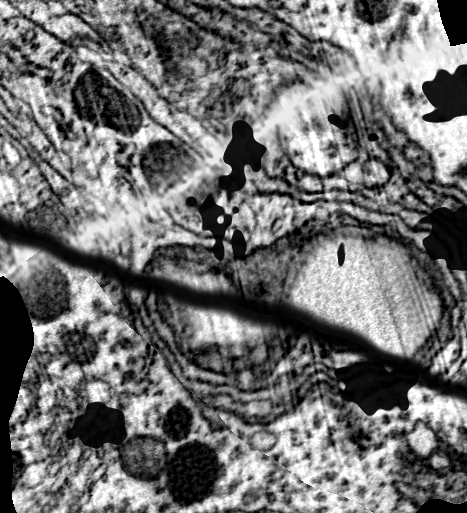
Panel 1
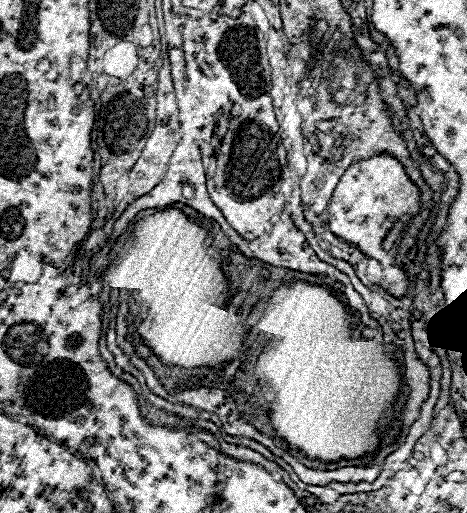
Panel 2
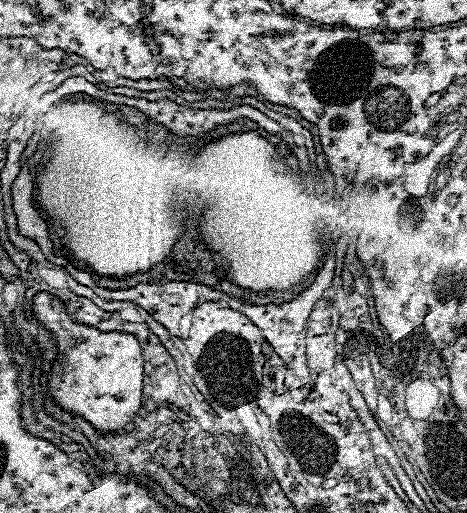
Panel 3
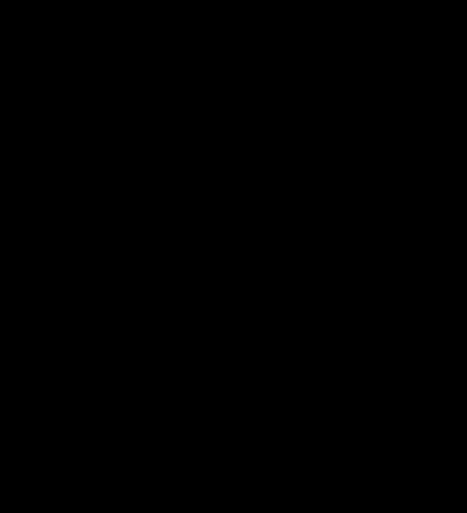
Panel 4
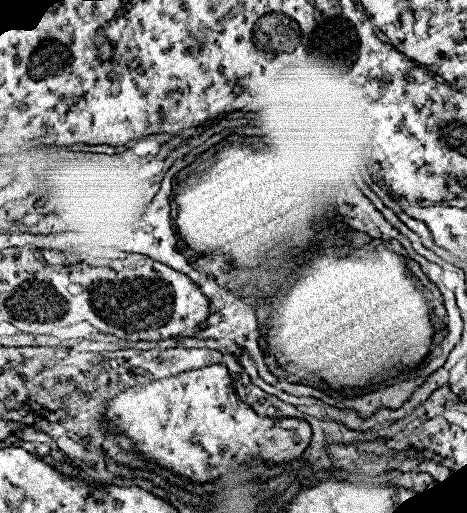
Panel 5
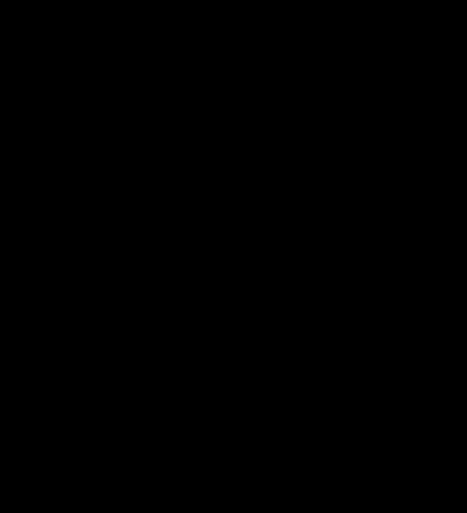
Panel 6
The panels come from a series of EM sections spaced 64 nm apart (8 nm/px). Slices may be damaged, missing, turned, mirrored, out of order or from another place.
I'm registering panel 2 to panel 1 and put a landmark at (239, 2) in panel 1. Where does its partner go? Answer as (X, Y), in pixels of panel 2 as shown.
(402, 73)

